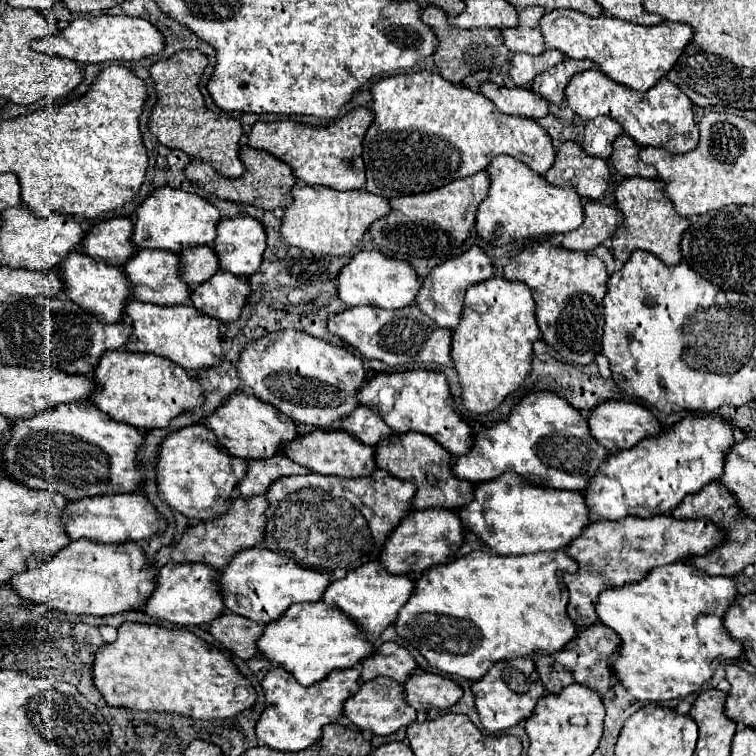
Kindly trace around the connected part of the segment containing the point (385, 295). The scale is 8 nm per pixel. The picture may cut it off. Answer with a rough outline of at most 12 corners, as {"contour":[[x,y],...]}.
{"contour":[[360,250],[336,278],[346,306],[396,310],[420,282],[412,266]]}

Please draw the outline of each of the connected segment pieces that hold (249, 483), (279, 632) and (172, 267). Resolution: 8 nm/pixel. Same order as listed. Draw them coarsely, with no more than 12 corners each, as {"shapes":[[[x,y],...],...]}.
{"shapes":[[[284,454],[248,460],[236,486],[242,498],[266,494],[270,482],[308,474]],[[292,604],[258,652],[312,686],[374,646],[334,606]],[[136,250],[122,266],[140,302],[186,304],[178,256]]]}

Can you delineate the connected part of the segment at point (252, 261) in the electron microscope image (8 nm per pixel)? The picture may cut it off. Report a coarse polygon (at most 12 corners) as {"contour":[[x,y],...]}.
{"contour":[[250,216],[220,220],[214,252],[220,270],[250,276],[266,248]]}

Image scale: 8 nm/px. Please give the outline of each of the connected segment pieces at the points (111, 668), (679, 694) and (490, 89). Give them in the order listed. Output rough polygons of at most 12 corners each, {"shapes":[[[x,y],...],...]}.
{"shapes":[[[124,622],[96,650],[110,706],[232,718],[256,702],[188,630]],[[684,562],[608,588],[596,614],[640,702],[698,692],[742,646],[728,576]],[[484,82],[480,92],[504,114],[544,118],[548,102],[528,88]]]}

